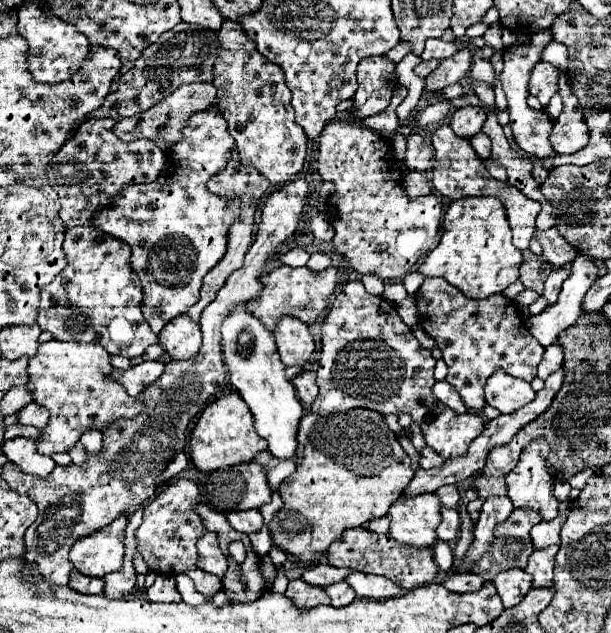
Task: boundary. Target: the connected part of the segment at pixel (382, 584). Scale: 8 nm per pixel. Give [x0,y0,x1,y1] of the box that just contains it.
[345,572,401,598]

